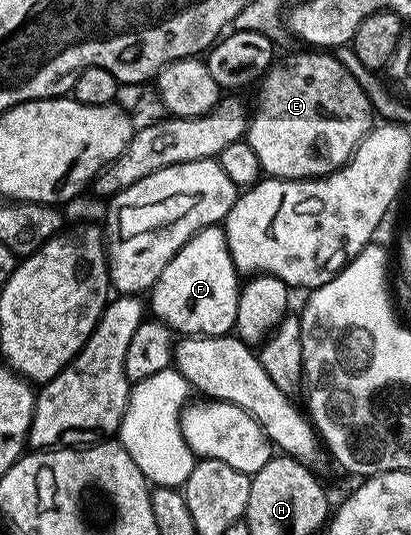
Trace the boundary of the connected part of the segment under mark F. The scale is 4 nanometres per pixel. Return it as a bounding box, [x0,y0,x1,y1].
[149,226,241,336]

